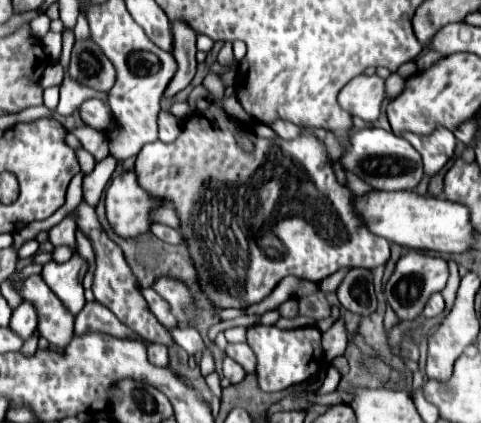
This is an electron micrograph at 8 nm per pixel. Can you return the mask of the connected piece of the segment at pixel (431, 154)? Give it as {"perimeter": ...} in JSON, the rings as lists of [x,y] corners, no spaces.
{"perimeter":[[[440,127],[430,137],[426,137],[426,141],[424,141],[426,145],[414,145],[418,141],[410,141],[410,143],[422,155],[424,171],[430,177],[446,165],[446,161],[454,155],[454,149],[456,149],[454,133],[448,131],[448,129],[444,129],[444,127]]]}

